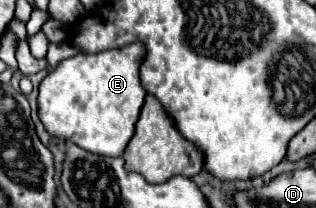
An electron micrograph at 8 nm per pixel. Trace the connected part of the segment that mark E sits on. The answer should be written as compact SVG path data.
M136 42L118 50L78 54L62 60L40 84L40 120L50 134L80 144L88 152L122 156L138 122L146 90L140 82L140 64L146 48Z

